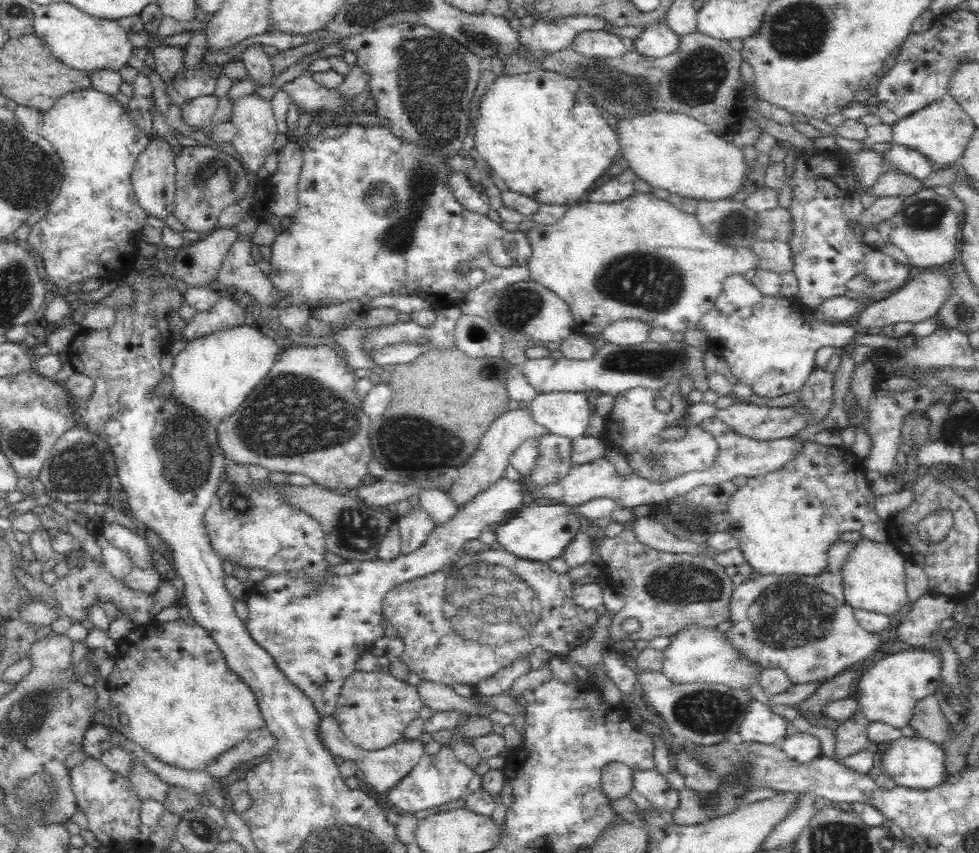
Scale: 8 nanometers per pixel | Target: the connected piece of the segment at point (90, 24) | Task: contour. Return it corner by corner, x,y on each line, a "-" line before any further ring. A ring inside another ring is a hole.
70,3
35,4
32,25
35,35
48,45
53,55
74,70
92,73
108,68
118,71
128,64
134,50
129,34
116,19
90,16

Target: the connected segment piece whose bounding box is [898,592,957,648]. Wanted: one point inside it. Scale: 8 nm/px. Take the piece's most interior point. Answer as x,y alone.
925,616

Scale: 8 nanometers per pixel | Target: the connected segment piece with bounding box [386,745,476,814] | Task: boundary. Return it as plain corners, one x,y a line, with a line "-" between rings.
441,746
440,750
430,755
424,753
418,764
412,768
412,772
402,778
400,784
396,784
390,792
386,794
388,801
392,805
398,806
400,810
409,813
416,813
430,808
444,806
448,802
454,802
468,792
468,782
476,773
468,765
460,762
449,749
449,746

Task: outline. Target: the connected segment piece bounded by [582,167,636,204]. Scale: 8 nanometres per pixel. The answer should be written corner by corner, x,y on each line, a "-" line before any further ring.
630,167
614,175
608,182
598,186
594,192
584,196
582,201
590,203
612,204
615,201
625,200
634,194
634,178
636,173

